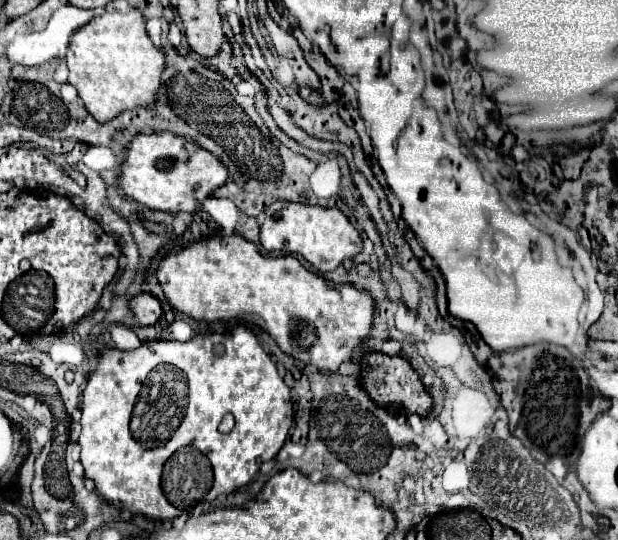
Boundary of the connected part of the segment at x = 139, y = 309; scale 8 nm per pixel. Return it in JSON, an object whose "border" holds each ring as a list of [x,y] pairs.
{"border":[[[139,293],[139,295],[131,297],[129,307],[131,307],[135,319],[139,321],[139,325],[155,325],[163,315],[161,303],[157,301],[155,295],[149,295],[149,293]]]}

